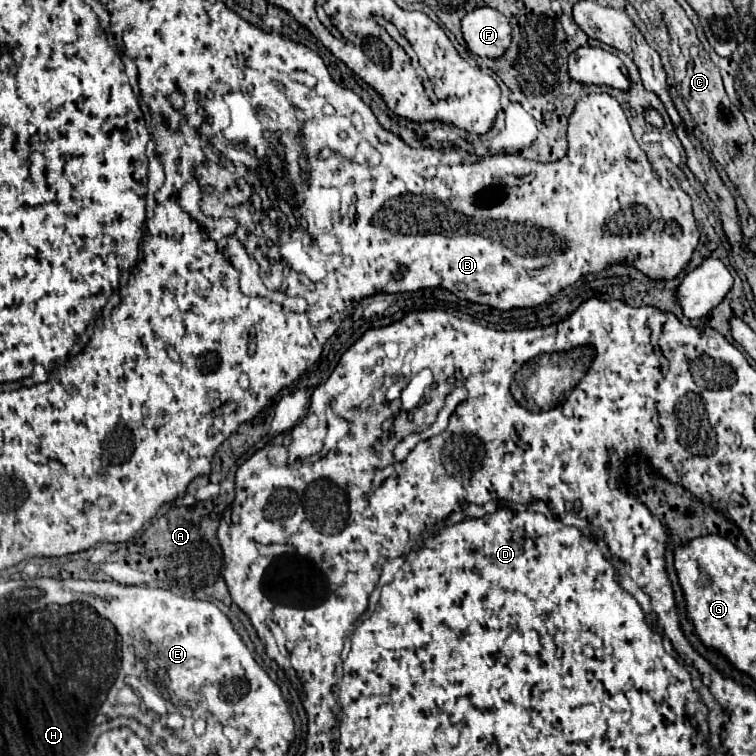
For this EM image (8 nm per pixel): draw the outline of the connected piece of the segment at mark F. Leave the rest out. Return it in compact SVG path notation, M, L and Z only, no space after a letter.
M480 7L462 21L462 33L468 49L478 57L502 57L510 47L510 21L492 7Z

